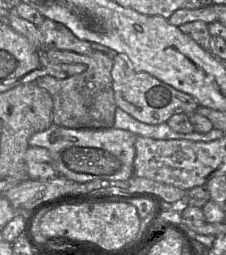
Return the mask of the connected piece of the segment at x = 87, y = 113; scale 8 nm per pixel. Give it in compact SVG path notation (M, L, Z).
M45 49L45 56L53 63L84 64L86 66L84 72L65 79L46 75L34 81L37 86L46 90L52 97L52 123L71 129L113 127L117 105L112 87L112 57L100 51L79 54L58 49Z

